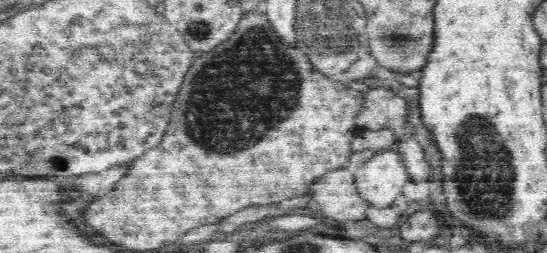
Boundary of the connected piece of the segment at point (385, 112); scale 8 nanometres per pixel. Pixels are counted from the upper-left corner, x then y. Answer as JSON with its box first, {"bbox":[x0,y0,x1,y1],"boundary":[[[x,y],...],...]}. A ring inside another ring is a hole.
{"bbox":[356,85,410,130],"boundary":[[[366,85],[366,103],[364,111],[356,117],[356,124],[362,129],[380,130],[388,127],[390,123],[407,123],[410,119],[408,103],[394,91],[378,89]]]}

